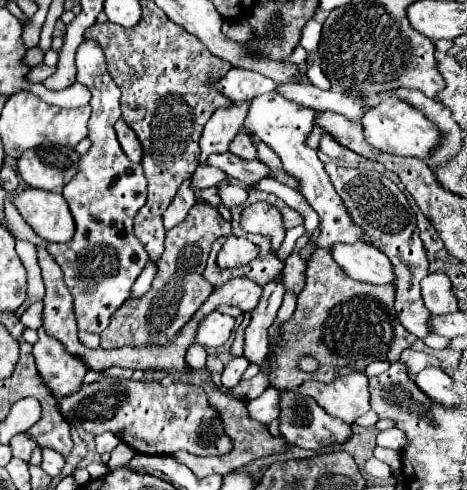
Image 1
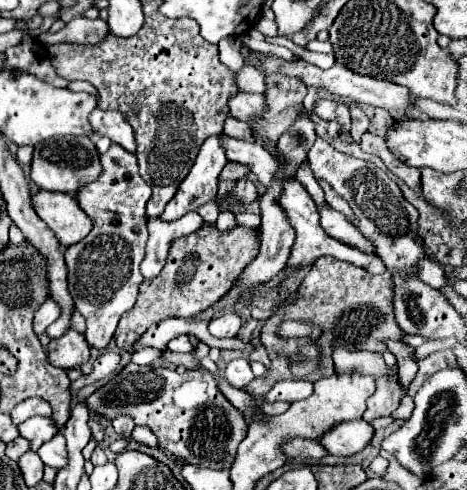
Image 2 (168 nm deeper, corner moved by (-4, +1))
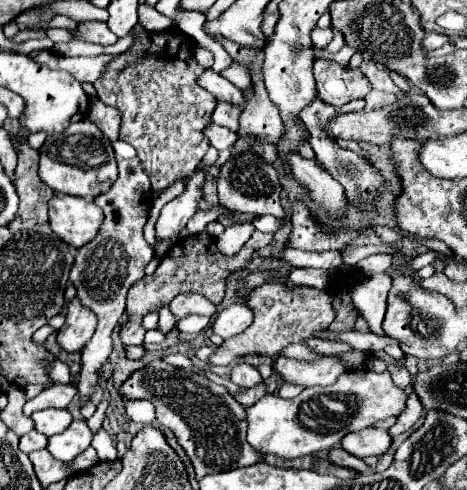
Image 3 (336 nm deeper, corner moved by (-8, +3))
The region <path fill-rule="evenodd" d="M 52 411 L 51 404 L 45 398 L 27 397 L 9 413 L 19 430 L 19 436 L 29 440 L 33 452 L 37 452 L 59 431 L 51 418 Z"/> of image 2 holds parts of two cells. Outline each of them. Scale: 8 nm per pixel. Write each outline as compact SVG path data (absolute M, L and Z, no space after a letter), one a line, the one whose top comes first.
M27 397L9 413L13 424L18 427L19 424L36 415L51 417L52 407L45 398Z
M32 416L18 425L19 436L29 440L31 451L37 452L42 444L51 440L59 429L53 418L46 416Z

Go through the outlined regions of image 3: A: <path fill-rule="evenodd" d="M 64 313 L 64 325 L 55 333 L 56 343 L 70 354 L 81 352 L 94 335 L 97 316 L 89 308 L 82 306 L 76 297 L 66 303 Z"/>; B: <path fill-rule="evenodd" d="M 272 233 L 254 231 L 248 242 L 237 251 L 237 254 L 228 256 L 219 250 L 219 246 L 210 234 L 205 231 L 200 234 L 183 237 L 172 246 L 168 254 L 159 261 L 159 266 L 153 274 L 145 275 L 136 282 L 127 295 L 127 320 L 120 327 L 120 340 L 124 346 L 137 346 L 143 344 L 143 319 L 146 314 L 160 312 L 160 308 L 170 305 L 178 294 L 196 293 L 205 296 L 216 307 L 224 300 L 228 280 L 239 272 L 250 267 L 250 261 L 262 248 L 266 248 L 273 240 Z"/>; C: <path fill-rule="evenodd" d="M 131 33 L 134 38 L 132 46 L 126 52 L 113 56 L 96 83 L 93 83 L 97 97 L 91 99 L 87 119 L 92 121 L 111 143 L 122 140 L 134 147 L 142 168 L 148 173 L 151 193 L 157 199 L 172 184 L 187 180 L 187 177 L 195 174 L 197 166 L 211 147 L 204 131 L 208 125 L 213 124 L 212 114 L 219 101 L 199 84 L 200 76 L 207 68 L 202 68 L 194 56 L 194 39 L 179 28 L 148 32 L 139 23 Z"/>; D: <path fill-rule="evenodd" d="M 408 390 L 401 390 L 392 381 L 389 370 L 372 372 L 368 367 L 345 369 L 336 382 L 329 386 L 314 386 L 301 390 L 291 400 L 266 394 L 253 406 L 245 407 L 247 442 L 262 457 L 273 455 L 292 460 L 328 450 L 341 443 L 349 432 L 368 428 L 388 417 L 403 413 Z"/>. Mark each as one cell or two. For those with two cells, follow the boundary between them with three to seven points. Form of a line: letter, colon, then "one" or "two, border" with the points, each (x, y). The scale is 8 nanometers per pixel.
A: one
B: one
C: two, border (96, 98), (106, 104), (113, 105), (119, 111), (122, 123), (119, 129), (120, 139)
D: one

